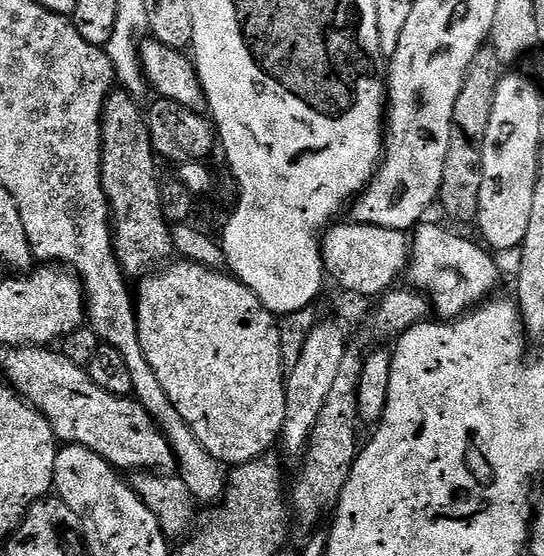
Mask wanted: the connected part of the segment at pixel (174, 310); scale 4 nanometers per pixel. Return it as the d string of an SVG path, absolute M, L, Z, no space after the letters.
M183 258L153 271L143 277L139 284L140 293L138 291L135 293L134 303L142 350L146 350L146 362L150 362L150 366L158 378L158 383L162 385L162 390L166 390L166 398L170 398L170 402L174 402L174 410L178 410L178 414L182 414L182 422L186 422L186 426L190 426L190 430L194 430L194 438L198 438L198 442L202 442L202 446L206 446L208 453L225 466L235 466L261 459L267 453L264 451L272 443L275 445L279 441L280 432L286 422L286 390L284 389L286 365L280 353L280 343L278 342L280 325L277 317L265 310L259 298L235 276L224 270L198 266Z

